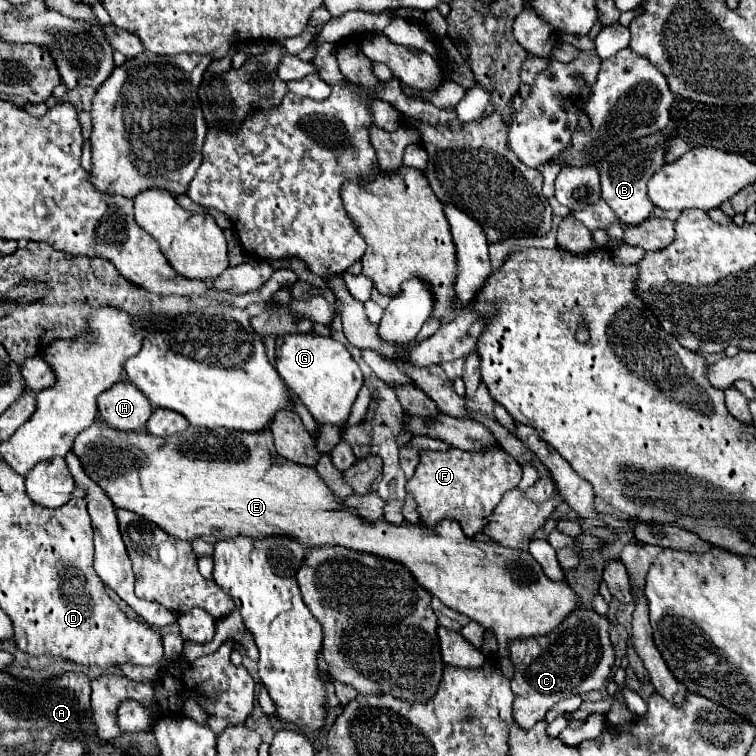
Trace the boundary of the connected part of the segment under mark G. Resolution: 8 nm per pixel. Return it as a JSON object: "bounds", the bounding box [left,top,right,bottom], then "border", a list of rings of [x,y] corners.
{"bounds":[275,331,363,425],"border":[[[315,331],[281,335],[275,339],[275,369],[289,389],[301,397],[301,403],[317,423],[345,425],[351,405],[363,385],[363,373],[343,343],[321,337]]]}

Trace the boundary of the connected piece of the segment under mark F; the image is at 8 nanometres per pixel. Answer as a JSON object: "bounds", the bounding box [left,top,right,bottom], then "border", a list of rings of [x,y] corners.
{"bounds":[405,447,521,537],"border":[[[451,447],[445,453],[421,451],[415,475],[407,481],[405,489],[413,495],[417,513],[429,529],[435,529],[441,519],[453,519],[461,525],[467,537],[475,537],[485,527],[487,517],[493,513],[501,497],[515,489],[519,481],[521,465],[503,449],[493,447],[487,453],[469,453]]]}

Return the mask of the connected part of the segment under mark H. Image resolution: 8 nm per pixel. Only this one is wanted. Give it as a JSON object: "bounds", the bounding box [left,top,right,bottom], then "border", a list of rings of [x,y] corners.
{"bounds":[97,381,151,431],"border":[[[119,381],[97,397],[99,415],[119,431],[137,431],[151,417],[149,399],[129,381]]]}

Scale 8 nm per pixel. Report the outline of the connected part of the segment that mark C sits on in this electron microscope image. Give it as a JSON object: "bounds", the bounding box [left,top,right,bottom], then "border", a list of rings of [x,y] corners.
{"bounds":[509,607,615,729],"border":[[[581,607],[573,617],[553,629],[553,633],[537,639],[513,641],[513,645],[509,645],[511,661],[515,665],[515,677],[511,679],[515,695],[513,719],[521,729],[531,729],[557,701],[607,685],[615,659],[607,627],[609,623],[605,617]]]}

